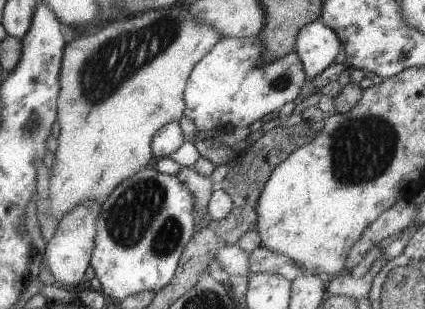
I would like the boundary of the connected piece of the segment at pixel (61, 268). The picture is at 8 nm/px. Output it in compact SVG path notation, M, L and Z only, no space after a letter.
M98 201L79 203L79 206L58 221L56 232L48 240L43 254L43 262L58 285L76 286L83 279L93 250L94 220L99 214L99 204Z

